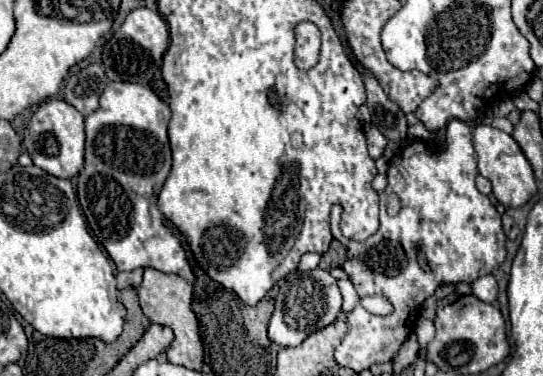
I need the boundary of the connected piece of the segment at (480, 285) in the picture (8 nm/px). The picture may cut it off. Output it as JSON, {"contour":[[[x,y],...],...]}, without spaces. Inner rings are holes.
{"contour":[[[482,275],[472,283],[472,293],[484,303],[494,303],[498,297],[498,283],[494,275]]]}

